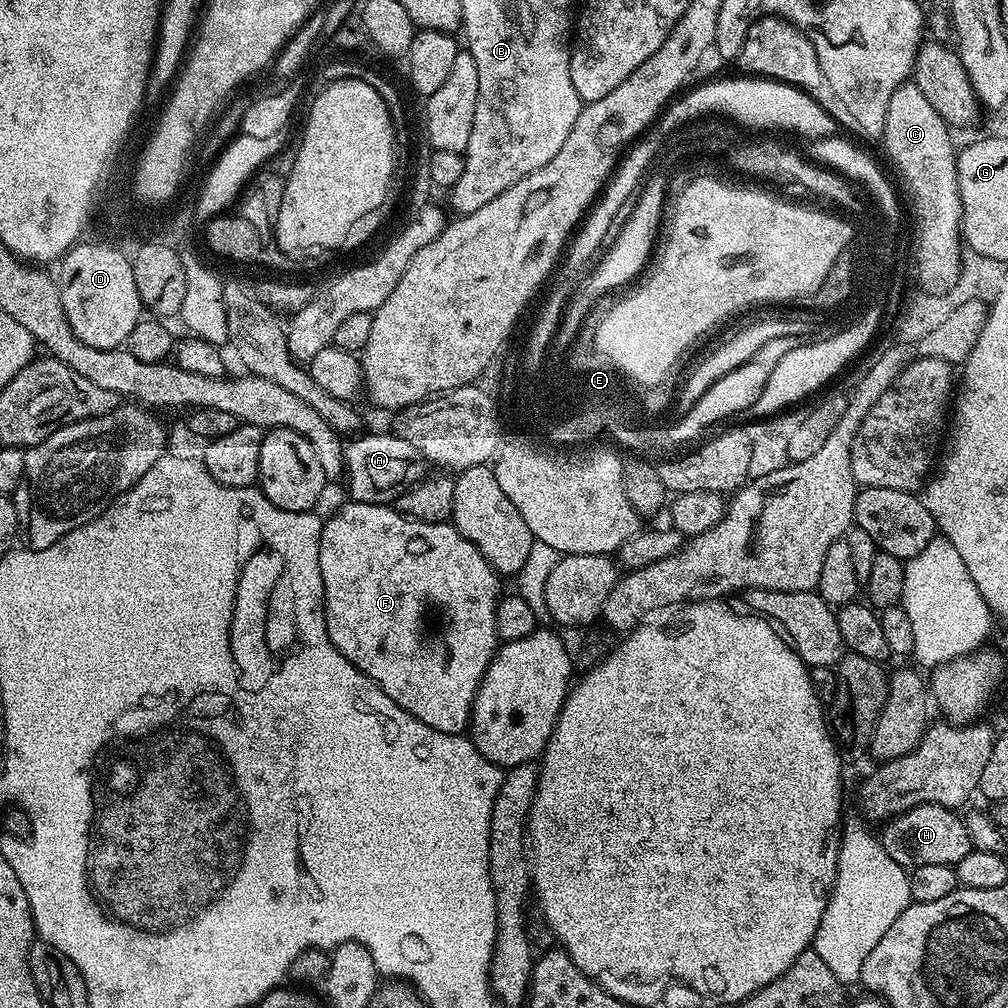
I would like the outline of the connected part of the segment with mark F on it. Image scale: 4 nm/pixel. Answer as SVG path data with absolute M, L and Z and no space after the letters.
M348 502L345 508L340 508L332 517L324 520L324 529L320 531L320 549L318 562L322 570L324 583L324 617L326 630L330 642L334 642L336 649L346 657L362 674L366 674L377 684L402 710L414 714L418 722L426 722L426 726L434 726L434 730L442 730L446 734L455 736L463 733L469 727L472 715L472 703L476 691L480 688L482 678L490 666L492 657L496 655L498 647L498 633L496 630L496 605L501 599L501 577L482 558L478 546L466 538L462 538L460 531L451 522L431 524L414 520L405 516L403 512L386 504L357 504Z

